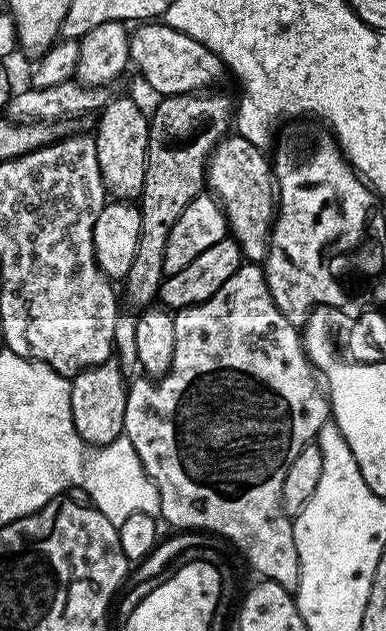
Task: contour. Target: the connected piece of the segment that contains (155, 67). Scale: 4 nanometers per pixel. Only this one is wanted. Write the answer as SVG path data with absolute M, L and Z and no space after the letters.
M140 23L130 33L131 64L136 65L140 77L160 97L173 97L183 93L208 91L220 76L225 76L226 66L214 51L210 51L198 39L190 39L182 31L163 23Z

